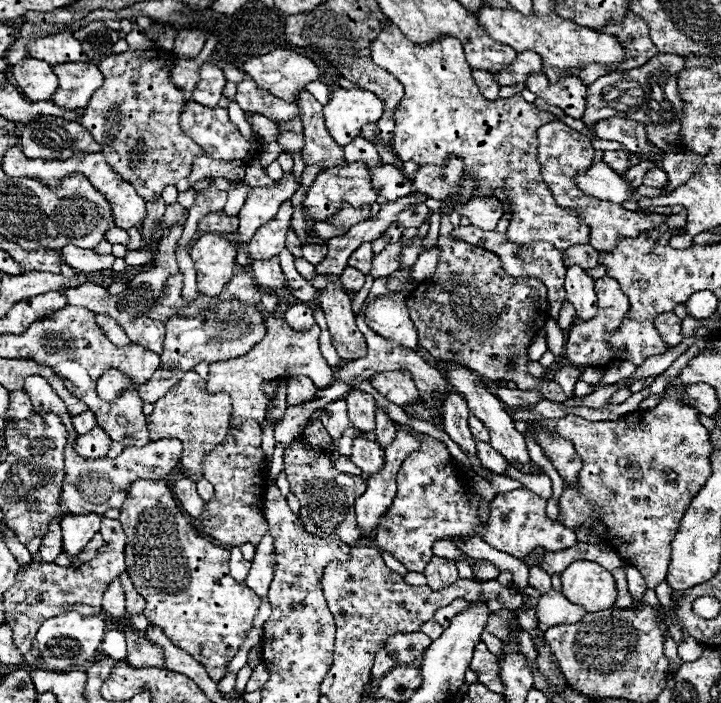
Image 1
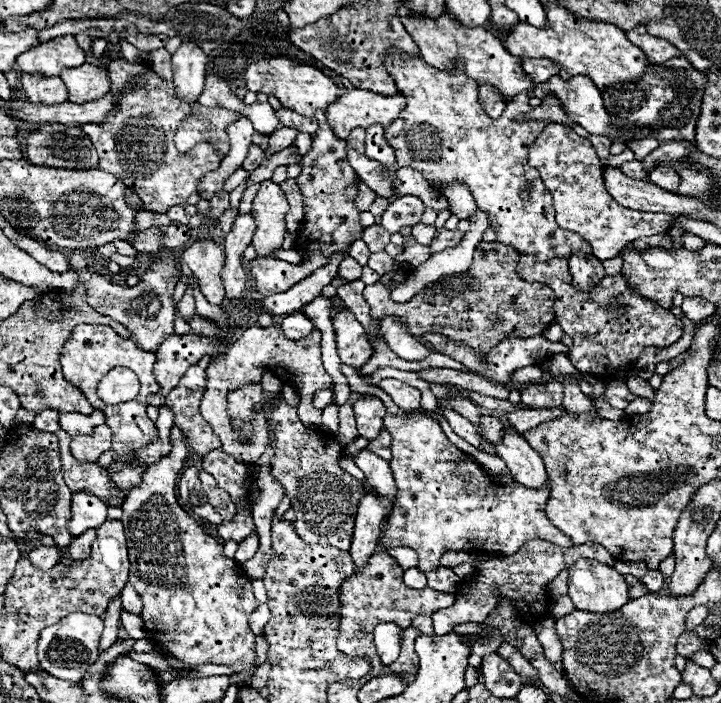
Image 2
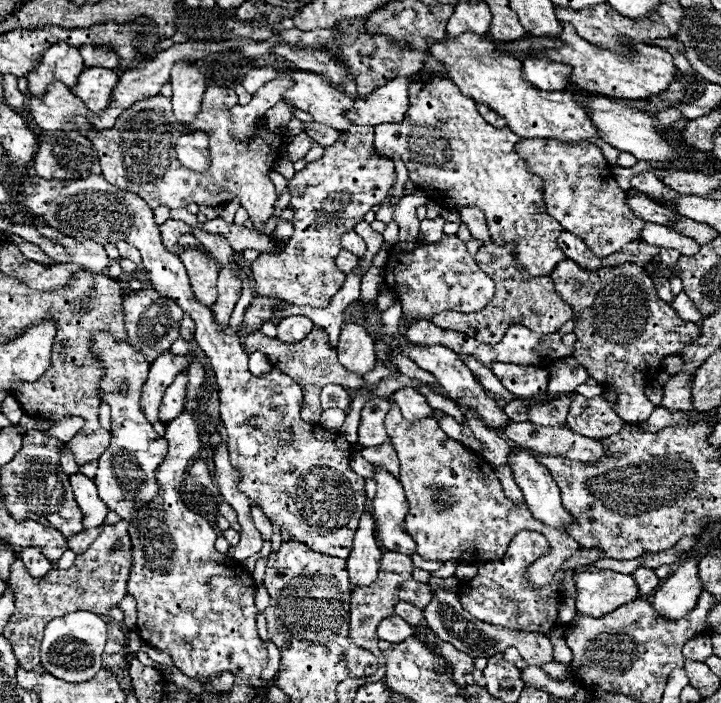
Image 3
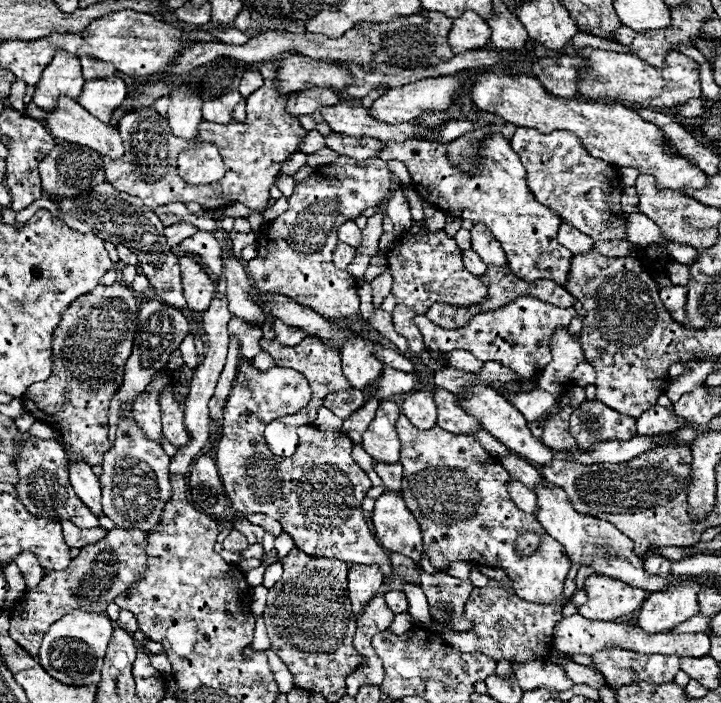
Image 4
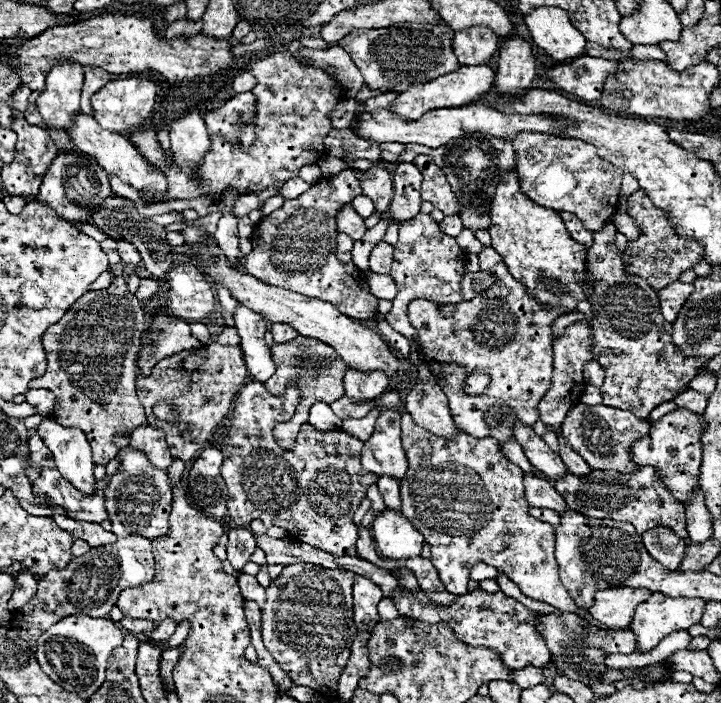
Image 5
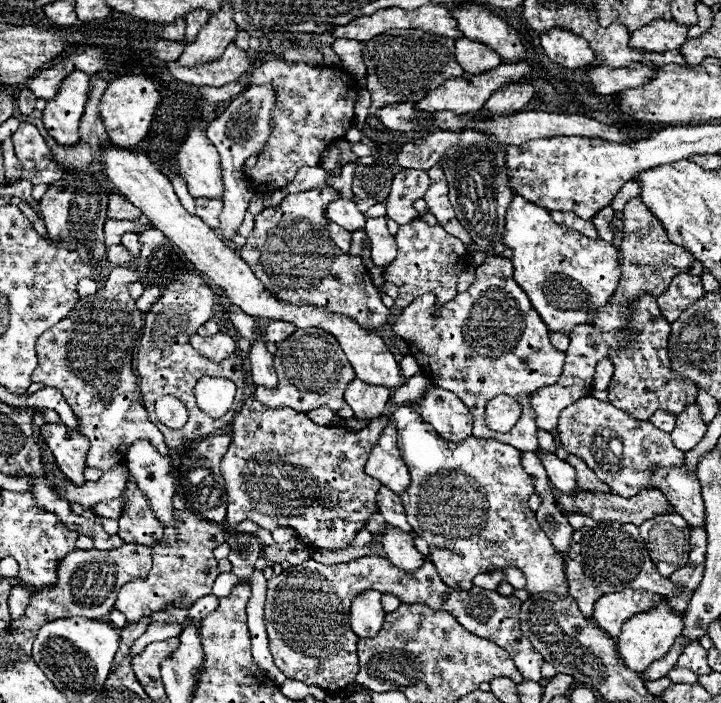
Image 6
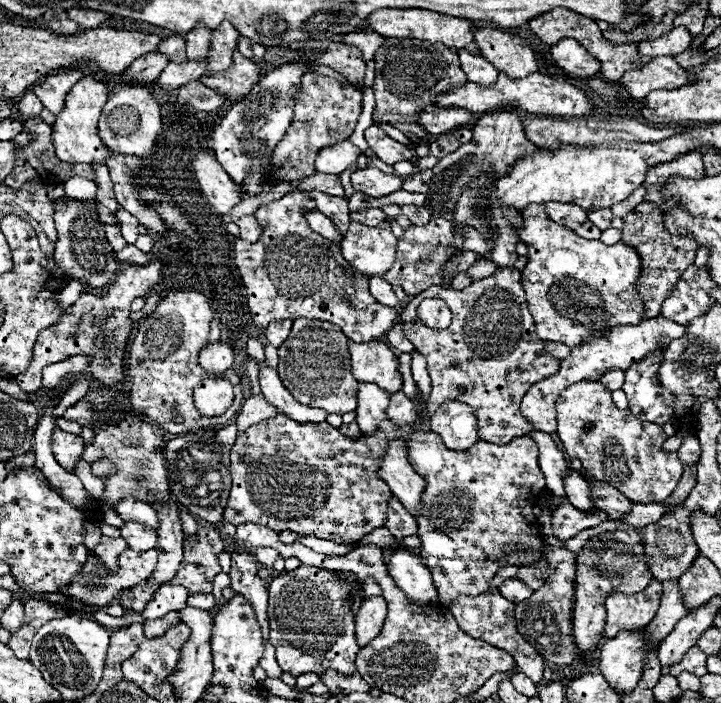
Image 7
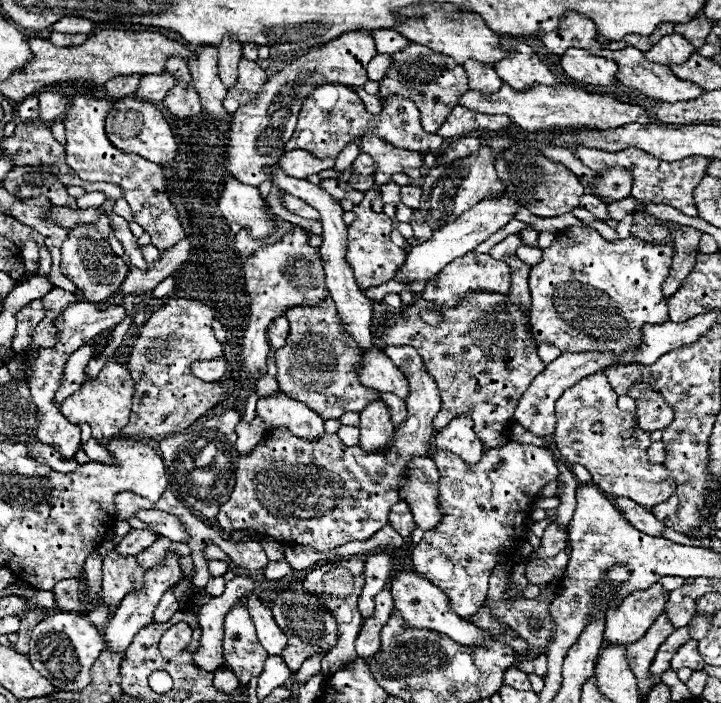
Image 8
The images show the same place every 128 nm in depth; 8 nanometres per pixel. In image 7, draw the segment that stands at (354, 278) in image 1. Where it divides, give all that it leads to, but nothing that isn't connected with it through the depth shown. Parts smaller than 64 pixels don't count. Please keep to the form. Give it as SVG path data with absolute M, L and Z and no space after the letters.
M306 212L306 220L312 226L312 230L322 234L326 240L330 240L334 244L342 242L342 234L338 232L338 228L334 228L334 224L328 216L322 216L322 212Z

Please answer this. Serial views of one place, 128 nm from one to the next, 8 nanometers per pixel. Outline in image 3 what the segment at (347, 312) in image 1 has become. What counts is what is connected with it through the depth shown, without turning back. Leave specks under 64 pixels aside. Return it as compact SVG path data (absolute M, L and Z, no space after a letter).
M346 324L340 334L338 342L338 360L344 368L366 374L376 364L374 354L374 338L368 334L364 326L358 324Z

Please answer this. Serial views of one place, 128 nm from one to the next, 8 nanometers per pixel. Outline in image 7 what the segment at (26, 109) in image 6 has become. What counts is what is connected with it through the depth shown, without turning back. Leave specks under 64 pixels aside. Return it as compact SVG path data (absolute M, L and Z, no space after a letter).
M26 92L18 102L18 110L26 116L38 116L42 112L42 108L44 108L42 102L32 92Z

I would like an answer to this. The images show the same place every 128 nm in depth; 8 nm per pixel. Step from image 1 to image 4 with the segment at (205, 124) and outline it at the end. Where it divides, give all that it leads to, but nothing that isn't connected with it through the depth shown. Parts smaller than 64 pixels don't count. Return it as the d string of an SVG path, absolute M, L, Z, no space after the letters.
M212 142L192 144L180 152L178 172L190 184L210 184L224 176L224 164Z

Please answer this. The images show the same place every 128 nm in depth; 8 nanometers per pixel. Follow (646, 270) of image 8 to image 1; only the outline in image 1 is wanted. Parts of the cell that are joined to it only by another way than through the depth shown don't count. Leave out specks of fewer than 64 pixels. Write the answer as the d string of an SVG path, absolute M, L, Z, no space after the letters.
M386 22L382 32L372 40L372 60L380 68L386 68L390 74L394 74L404 86L404 98L394 112L394 122L396 122L394 152L402 162L414 160L418 164L444 164L446 156L450 154L462 156L468 172L474 174L478 180L476 196L496 196L502 202L504 210L510 208L514 212L506 236L518 244L526 244L538 238L554 244L560 252L564 252L574 244L590 242L590 226L584 224L574 210L560 208L550 188L540 176L540 164L536 158L536 150L538 150L536 132L540 126L556 120L552 112L540 110L538 106L526 102L518 94L510 98L486 100L478 92L478 86L472 80L472 70L464 58L462 44L454 36L440 36L430 44L422 46L410 42L396 24Z

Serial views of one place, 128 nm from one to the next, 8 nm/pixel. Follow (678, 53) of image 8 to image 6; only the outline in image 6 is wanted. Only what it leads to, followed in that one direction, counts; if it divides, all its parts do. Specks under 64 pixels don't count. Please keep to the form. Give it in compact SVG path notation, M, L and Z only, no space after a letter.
M656 18L652 24L646 24L634 32L630 32L630 46L638 50L676 50L688 38L688 26L678 24L674 20Z

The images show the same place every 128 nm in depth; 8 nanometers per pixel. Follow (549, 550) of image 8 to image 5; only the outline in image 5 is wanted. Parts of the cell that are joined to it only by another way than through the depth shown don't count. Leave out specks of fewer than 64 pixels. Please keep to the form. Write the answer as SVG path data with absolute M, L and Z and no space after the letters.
M638 466L634 472L626 474L620 474L616 470L592 470L586 476L574 476L572 472L566 472L562 478L554 480L554 488L572 510L584 516L630 522L634 524L638 534L644 534L646 530L656 526L666 526L678 538L690 540L690 534L686 530L684 504L670 494L664 480L660 480L656 472L658 470L654 466Z

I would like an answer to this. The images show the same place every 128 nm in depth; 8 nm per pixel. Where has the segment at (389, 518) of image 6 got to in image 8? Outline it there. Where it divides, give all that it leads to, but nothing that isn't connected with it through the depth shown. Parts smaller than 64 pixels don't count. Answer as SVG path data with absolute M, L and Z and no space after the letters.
M398 502L394 504L394 508L390 510L390 526L400 534L400 536L410 536L412 530L416 528L414 520L412 520L412 514L410 514L410 508L406 502Z

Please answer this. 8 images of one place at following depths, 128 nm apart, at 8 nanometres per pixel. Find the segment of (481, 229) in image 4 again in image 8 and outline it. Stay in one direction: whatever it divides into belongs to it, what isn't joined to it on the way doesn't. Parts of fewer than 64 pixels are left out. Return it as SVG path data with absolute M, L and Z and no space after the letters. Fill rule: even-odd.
M470 292L464 294L456 306L438 306L416 296L406 312L406 320L396 316L392 324L384 326L382 342L390 346L412 346L424 358L442 400L434 428L444 428L454 416L472 416L474 432L486 448L508 444L510 424L516 422L514 410L518 400L534 376L546 368L526 328L526 310L506 294ZM422 308L436 308L440 312L444 308L444 322L440 326L426 326L418 316Z

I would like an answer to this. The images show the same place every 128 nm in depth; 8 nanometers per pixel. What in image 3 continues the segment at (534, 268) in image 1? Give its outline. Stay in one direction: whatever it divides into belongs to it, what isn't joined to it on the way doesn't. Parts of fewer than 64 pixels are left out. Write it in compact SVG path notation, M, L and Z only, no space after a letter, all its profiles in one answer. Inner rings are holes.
M444 234L434 244L420 244L412 254L406 254L400 244L390 250L386 268L386 284L402 302L404 318L426 318L444 310L476 312L494 296L494 282L476 266L464 242L458 236ZM564 260L554 268L550 278L554 282L554 288L558 290L558 296L572 306L574 320L578 320L574 326L576 344L572 356L586 368L590 378L606 384L604 388L618 390L614 410L624 422L648 420L656 406L644 396L644 388L660 374L660 364L666 356L680 354L690 340L696 340L700 336L698 324L686 324L662 298L658 298L658 292L646 270L632 262L614 268L600 268L598 272L586 272L572 260Z

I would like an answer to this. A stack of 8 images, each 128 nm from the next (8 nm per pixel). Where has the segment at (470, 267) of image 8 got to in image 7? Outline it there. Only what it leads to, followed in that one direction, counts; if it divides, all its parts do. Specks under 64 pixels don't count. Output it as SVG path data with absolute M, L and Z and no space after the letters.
M476 260L470 268L468 268L468 272L470 272L470 276L472 276L472 280L480 280L482 276L490 276L490 272L494 272L494 264L492 262L486 262L486 260Z

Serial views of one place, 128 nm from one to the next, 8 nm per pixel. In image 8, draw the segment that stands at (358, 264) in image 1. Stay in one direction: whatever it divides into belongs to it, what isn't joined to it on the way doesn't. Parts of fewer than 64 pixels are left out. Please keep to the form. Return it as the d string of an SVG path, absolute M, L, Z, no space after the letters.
M274 166L272 168L272 182L276 182L284 192L304 200L306 204L310 204L312 208L318 208L320 216L322 216L322 226L324 226L324 234L322 234L322 246L320 246L320 254L324 260L324 272L326 272L326 288L332 294L332 300L336 302L336 310L338 310L338 318L344 326L344 332L356 340L356 344L366 350L372 348L372 336L370 336L370 320L372 320L372 306L370 300L358 290L354 274L350 264L344 260L344 252L346 252L346 242L348 242L348 226L342 220L342 206L340 200L332 198L326 190L322 190L318 184L312 184L308 180L294 180L290 176L282 176L282 168Z

